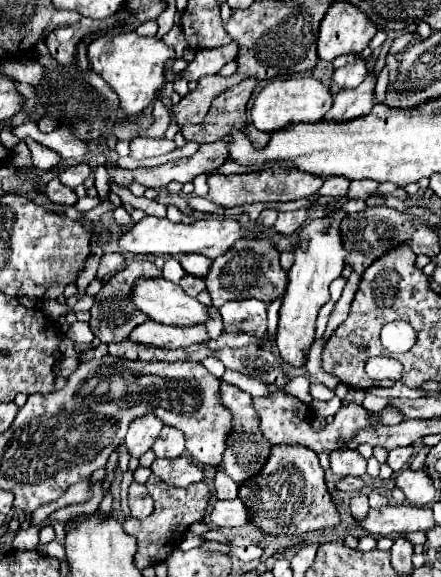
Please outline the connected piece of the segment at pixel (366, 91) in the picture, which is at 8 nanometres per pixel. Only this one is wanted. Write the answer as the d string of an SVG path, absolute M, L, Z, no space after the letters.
M369 72L367 78L361 82L361 86L353 90L339 90L331 110L325 114L325 120L341 122L341 120L351 120L351 118L369 114L369 110L373 108L373 100L375 100L377 78L379 74Z

